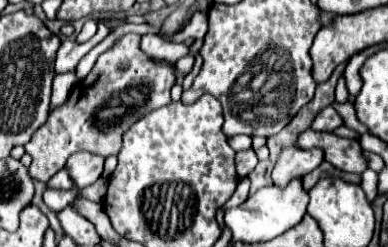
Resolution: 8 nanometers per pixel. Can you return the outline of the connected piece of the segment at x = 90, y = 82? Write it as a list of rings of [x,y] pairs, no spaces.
[[[139,34],[121,36],[107,52],[99,56],[91,74],[83,82],[75,84],[67,102],[53,108],[47,124],[41,126],[25,144],[25,150],[33,156],[29,174],[35,180],[47,182],[65,166],[67,158],[79,150],[101,156],[117,154],[121,150],[123,132],[127,132],[135,120],[171,102],[169,92],[175,78],[175,68],[171,64],[159,64],[141,50]]]

